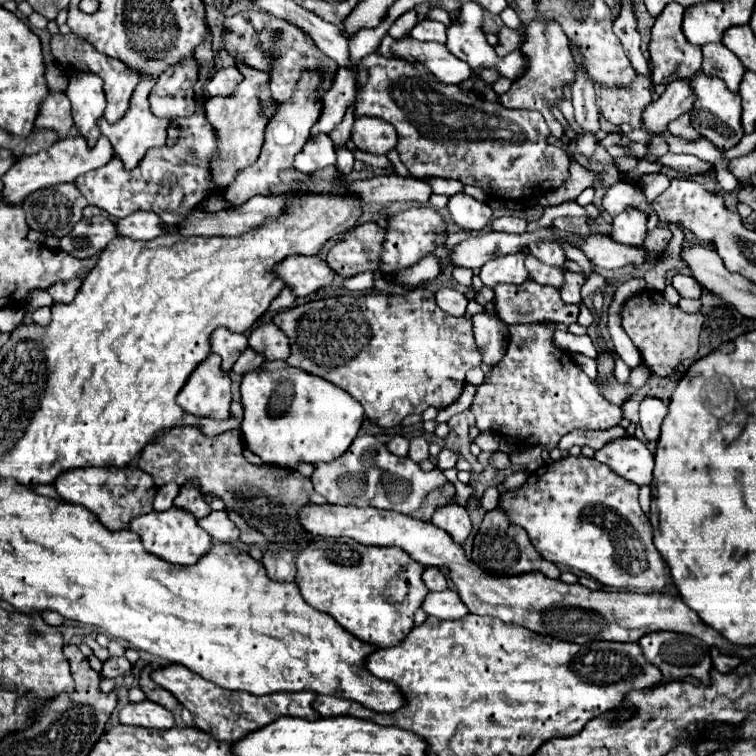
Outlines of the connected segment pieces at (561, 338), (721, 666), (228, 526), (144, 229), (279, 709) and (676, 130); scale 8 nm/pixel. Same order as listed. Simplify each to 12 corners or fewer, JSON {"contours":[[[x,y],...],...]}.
{"contours":[[[556,331],[556,347],[596,359],[590,335]],[[712,649],[714,669],[730,673],[744,661]],[[212,511],[198,525],[214,541],[238,539],[236,525],[226,511]],[[134,213],[116,223],[120,235],[154,239],[162,233],[156,213]],[[184,665],[152,679],[196,729],[238,741],[290,715],[318,719],[314,691],[248,695]],[[690,113],[680,115],[668,125],[672,135],[682,139],[698,141],[700,135],[690,125]]]}

